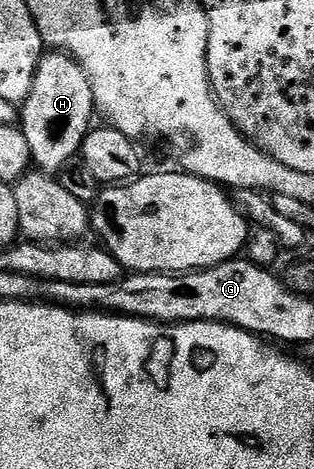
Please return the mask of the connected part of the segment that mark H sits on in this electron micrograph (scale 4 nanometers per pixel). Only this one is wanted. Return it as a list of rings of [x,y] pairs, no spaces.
[[[59,51],[45,52],[36,65],[30,95],[20,109],[19,128],[30,143],[32,165],[41,173],[59,174],[71,157],[77,156],[86,135],[93,128],[92,88],[86,71],[74,58]]]

